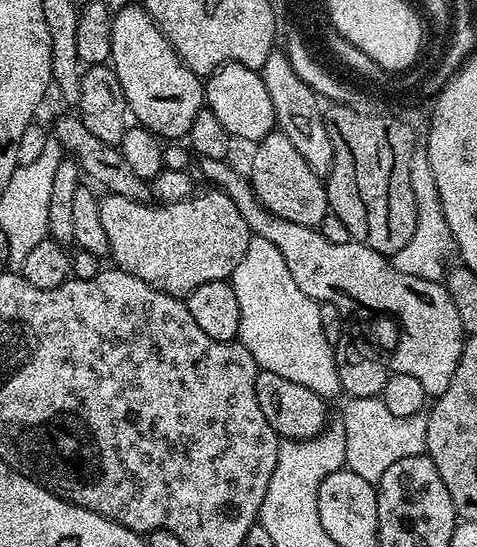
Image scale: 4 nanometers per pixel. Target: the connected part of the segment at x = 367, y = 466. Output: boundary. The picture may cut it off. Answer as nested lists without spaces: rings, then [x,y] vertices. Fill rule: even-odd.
[[[380,397],[350,398],[345,404],[341,421],[346,434],[346,467],[353,473],[375,484],[399,460],[426,453],[428,422],[424,413],[393,416]]]

